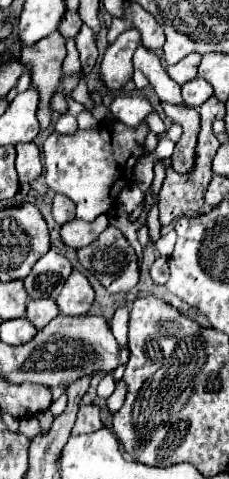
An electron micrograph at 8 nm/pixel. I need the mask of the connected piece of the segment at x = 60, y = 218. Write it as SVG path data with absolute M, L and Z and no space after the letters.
M56 194L52 202L52 216L58 224L74 220L74 202L70 202L70 198L66 198L64 194Z

